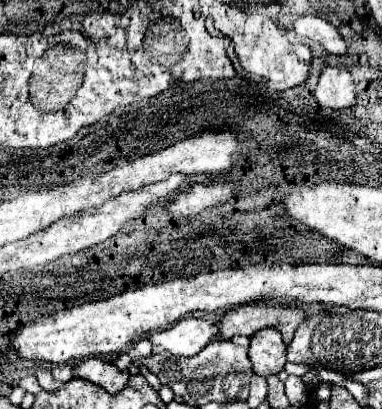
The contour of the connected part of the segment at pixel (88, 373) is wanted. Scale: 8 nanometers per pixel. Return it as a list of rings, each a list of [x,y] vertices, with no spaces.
[[[86,359],[74,367],[74,377],[92,381],[108,393],[118,393],[128,383],[128,371],[120,371],[114,363],[104,359]]]

